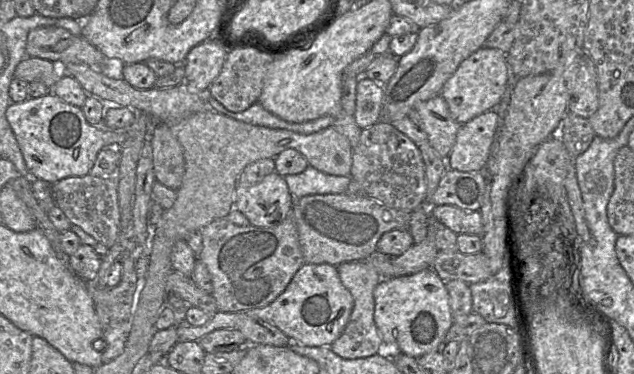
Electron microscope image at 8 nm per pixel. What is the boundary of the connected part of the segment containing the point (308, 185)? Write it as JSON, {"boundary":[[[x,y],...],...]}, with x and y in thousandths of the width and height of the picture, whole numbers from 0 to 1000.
{"boundary":[[[491,441],[472,465],[451,468],[450,484],[465,532],[497,519],[536,519],[547,513],[554,473],[528,471],[503,457]]]}

